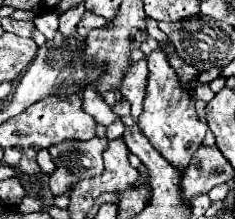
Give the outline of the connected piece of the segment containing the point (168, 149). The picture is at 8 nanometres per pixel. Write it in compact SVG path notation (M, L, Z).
M156 50L148 56L148 84L146 84L146 98L144 98L144 112L138 118L138 126L142 134L150 140L150 144L178 170L184 172L194 156L194 152L200 148L208 126L198 120L198 114L194 110L194 102L190 94L182 88L176 72L166 60L166 54L162 50Z

